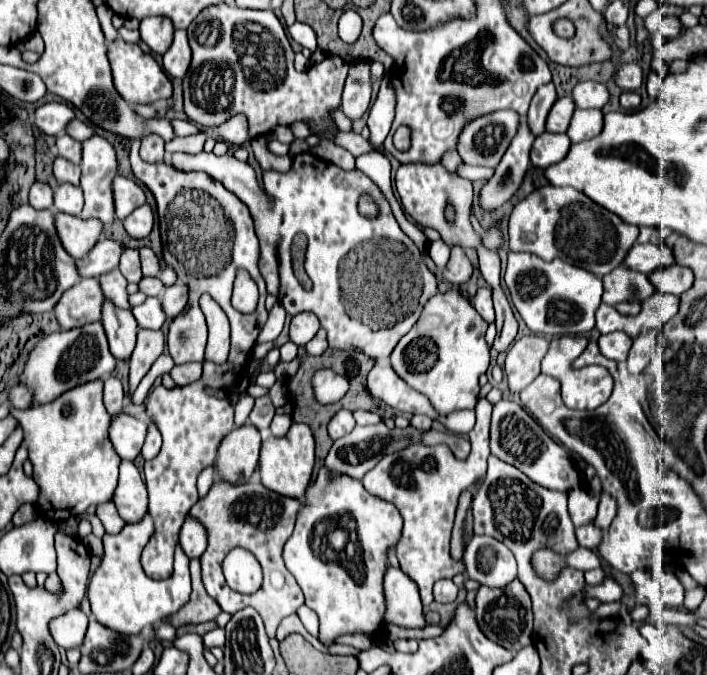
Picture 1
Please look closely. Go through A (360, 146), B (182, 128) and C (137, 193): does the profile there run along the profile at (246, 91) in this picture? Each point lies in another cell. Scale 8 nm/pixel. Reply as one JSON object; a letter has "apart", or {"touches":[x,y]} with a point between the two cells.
{"A":{"touches":[343,147]},"B":{"touches":[195,123]},"C":"apart"}

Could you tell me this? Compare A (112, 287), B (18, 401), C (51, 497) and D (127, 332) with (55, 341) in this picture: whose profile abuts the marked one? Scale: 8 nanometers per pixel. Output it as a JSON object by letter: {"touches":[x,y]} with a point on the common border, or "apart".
{"A":"apart","B":{"touches":[30,391]},"C":{"touches":[69,388]},"D":{"touches":[108,343]}}

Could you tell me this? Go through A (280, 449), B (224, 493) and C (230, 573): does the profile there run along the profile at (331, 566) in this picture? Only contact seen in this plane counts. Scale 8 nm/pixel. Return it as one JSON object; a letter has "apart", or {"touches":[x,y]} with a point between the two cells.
{"A":{"touches":[304,494]},"B":{"touches":[283,559]},"C":"apart"}

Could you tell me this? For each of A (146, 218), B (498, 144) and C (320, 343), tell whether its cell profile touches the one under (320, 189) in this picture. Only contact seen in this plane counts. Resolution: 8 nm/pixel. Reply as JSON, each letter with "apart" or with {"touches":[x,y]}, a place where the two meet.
{"A":"apart","B":"apart","C":{"touches":[326,336]}}

